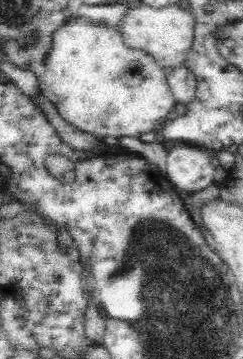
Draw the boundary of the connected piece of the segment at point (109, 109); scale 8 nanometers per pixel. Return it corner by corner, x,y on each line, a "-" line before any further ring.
73,17
65,21
53,33
51,51
45,55
45,71
37,76
41,93
50,99
67,123
97,137
140,137
154,131
176,105
166,71
148,53
131,49
123,43
118,27
95,25
84,17

